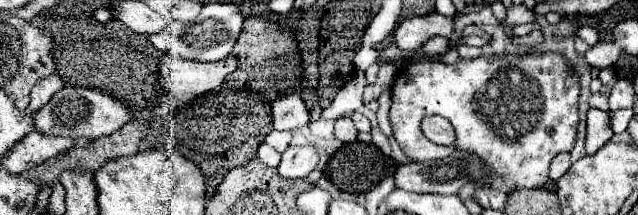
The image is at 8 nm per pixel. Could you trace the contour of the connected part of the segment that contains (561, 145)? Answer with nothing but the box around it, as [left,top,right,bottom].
[390,53,580,193]

